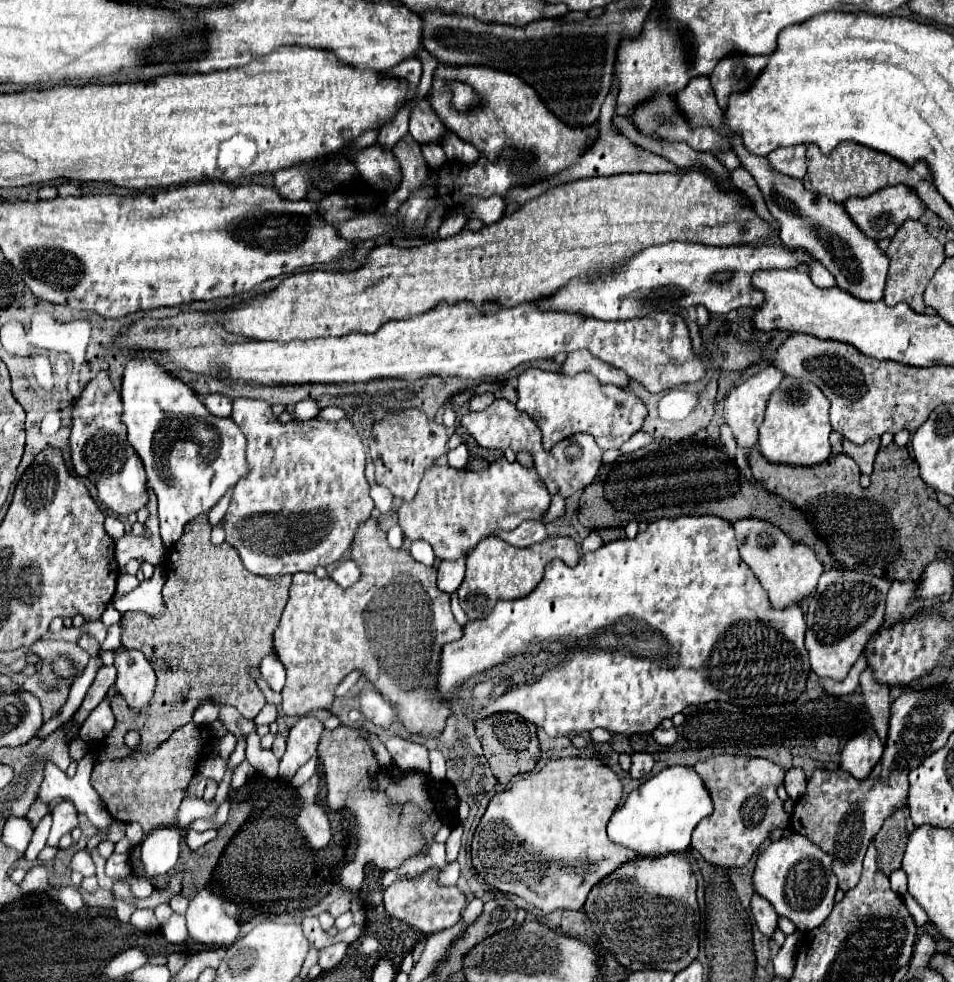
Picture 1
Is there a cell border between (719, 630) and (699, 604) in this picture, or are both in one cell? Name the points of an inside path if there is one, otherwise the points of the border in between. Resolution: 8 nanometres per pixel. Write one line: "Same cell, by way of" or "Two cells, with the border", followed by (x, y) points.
Same cell, by way of (719, 606)

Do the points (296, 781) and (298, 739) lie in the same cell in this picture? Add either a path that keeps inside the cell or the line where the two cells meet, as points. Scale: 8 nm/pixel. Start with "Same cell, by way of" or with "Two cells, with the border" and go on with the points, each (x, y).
Two cells, with the border (288, 781), (297, 773), (301, 766), (309, 763), (309, 760), (317, 752)

